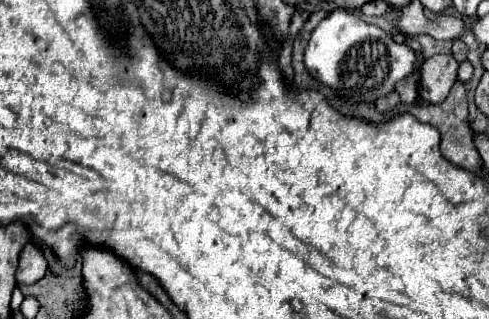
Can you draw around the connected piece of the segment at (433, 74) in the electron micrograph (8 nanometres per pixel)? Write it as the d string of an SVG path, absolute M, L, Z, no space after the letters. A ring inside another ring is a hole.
M434 55L420 69L420 99L440 105L456 81L458 61L452 55Z

